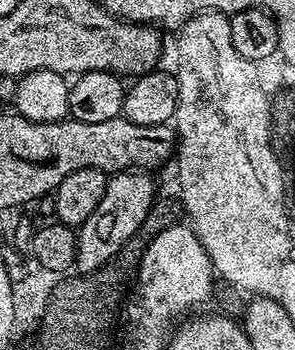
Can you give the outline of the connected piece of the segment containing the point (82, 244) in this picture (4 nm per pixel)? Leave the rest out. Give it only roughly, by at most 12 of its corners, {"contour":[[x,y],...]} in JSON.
{"contour":[[114,174],[77,230],[75,266],[91,273],[142,229],[157,186]]}

